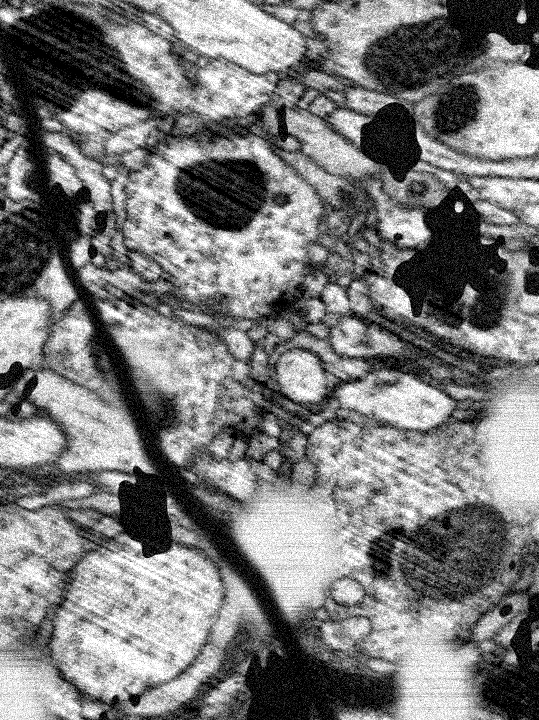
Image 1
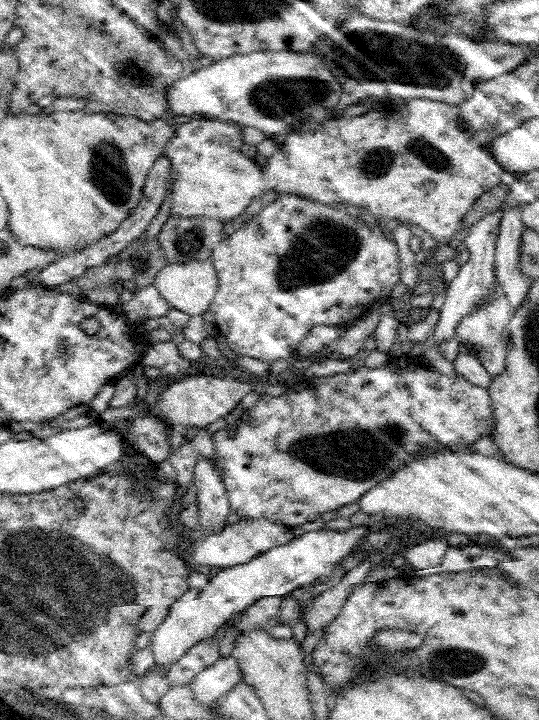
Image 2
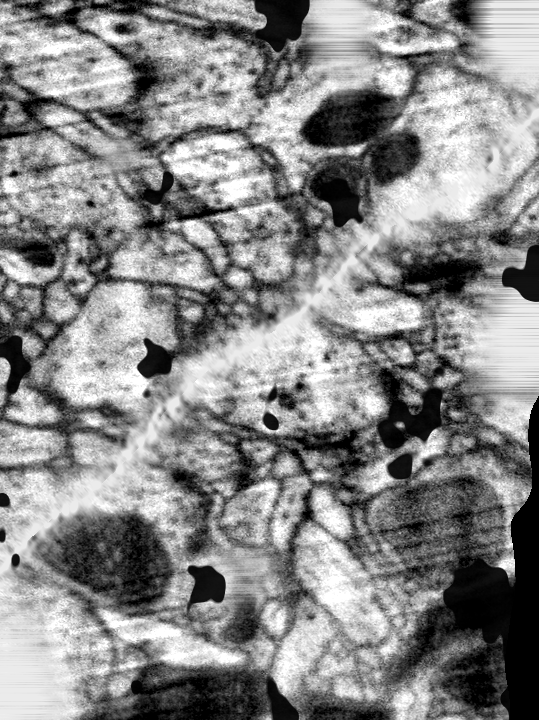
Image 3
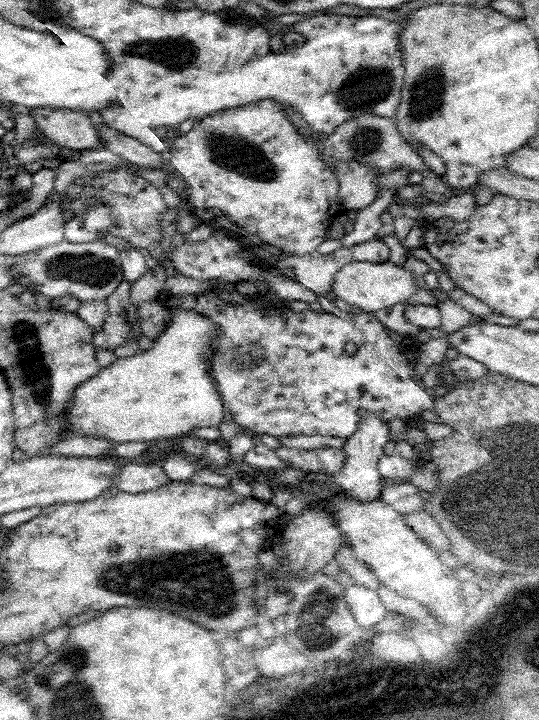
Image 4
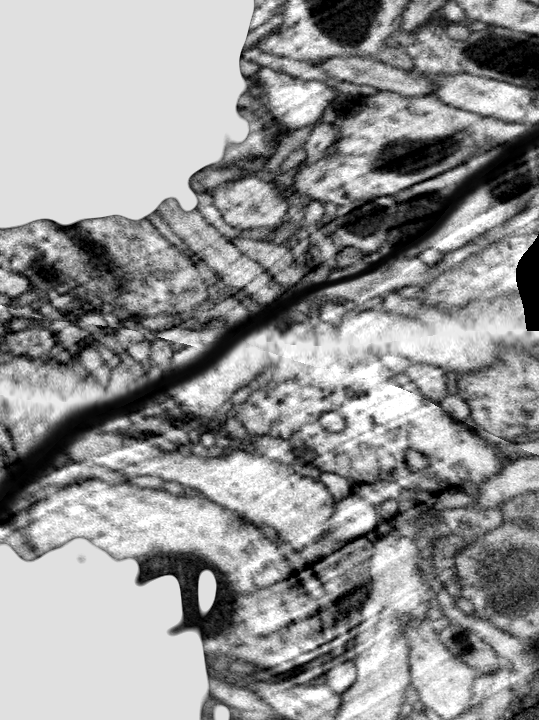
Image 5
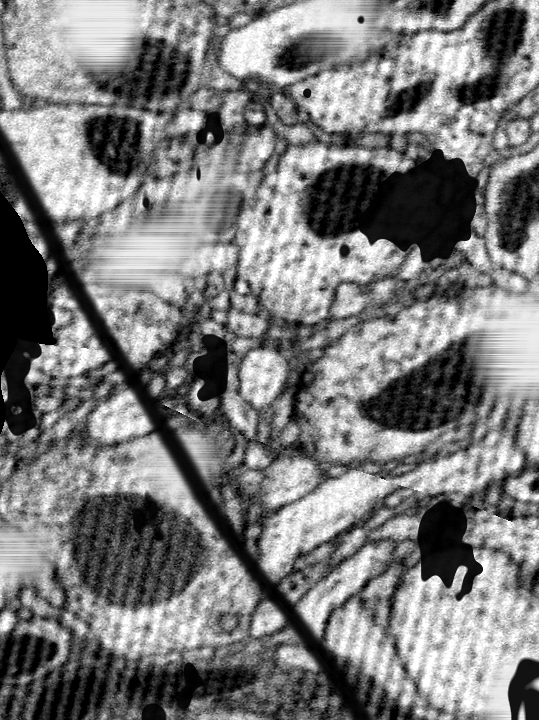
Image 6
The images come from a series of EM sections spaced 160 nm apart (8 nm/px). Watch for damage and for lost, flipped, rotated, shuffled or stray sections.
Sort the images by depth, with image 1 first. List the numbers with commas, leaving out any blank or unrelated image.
1, 6, 2, 4, 3, 5

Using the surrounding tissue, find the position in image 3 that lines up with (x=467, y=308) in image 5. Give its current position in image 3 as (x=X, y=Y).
(x=463, y=280)

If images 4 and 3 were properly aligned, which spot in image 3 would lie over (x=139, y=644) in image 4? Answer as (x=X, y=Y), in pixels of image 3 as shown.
(x=39, y=608)

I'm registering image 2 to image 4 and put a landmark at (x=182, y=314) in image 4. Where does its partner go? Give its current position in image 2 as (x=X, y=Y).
(x=392, y=399)

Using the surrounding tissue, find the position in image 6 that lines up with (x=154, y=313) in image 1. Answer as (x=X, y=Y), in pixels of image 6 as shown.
(x=420, y=303)

